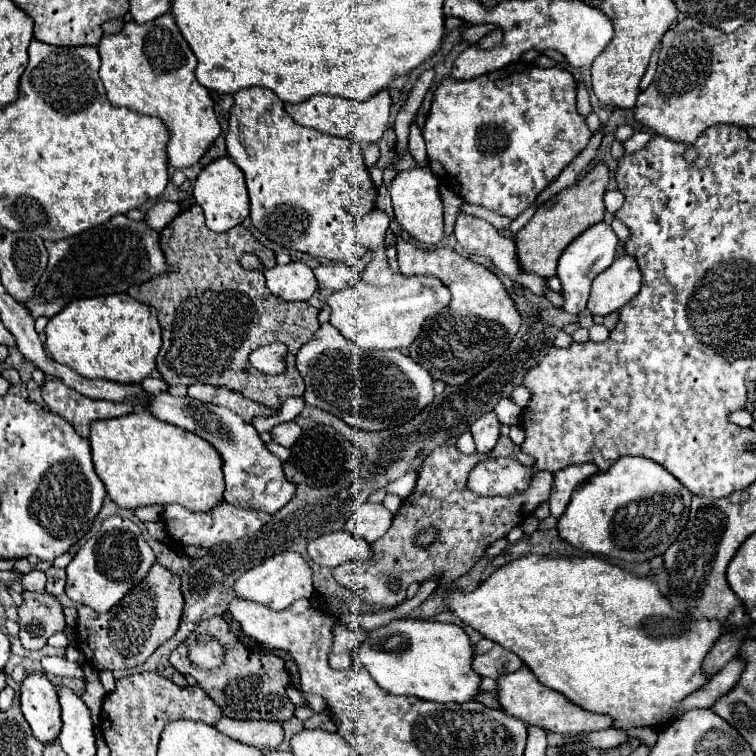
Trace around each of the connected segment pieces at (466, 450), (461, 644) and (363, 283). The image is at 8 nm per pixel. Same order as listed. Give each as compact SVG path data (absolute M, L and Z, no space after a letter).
M469 430L460 435L456 446L464 454L472 454L475 452L475 443Z
M402 619L402 621L390 623L388 627L370 631L368 639L360 643L354 651L354 659L364 669L368 669L372 679L384 691L392 695L412 695L412 697L436 701L436 703L466 703L476 699L478 693L482 693L482 687L480 687L482 677L472 669L474 655L476 655L474 645L462 627L438 623L438 621L422 621L422 619Z
M372 251L374 257L360 273L360 281L354 287L336 291L328 297L332 309L330 323L360 349L408 349L418 337L424 319L434 317L450 305L450 293L442 281L428 275L406 277L394 273L382 251Z

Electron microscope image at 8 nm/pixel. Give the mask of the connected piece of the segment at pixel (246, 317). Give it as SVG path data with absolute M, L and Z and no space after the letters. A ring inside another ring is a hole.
M200 205L190 207L188 211L180 213L162 233L160 233L160 247L168 265L178 265L176 271L164 271L160 277L152 277L142 285L134 285L126 293L146 305L152 305L158 311L158 321L162 327L162 349L158 353L156 365L162 379L172 385L220 385L256 401L260 405L268 405L272 409L280 409L288 397L302 397L304 395L304 381L296 369L296 353L302 345L306 345L316 331L320 329L318 323L318 309L310 303L288 303L280 297L274 297L264 279L264 271L258 269L244 269L240 257L244 253L252 253L260 259L264 269L272 269L276 265L276 255L272 249L264 247L254 235L244 227L238 225L226 233L214 233L206 227L206 217ZM268 343L284 343L288 345L286 355L286 373L282 375L264 375L256 371L248 357L252 351L260 349Z

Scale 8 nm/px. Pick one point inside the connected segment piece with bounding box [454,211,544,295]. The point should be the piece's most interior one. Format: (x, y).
(478, 237)

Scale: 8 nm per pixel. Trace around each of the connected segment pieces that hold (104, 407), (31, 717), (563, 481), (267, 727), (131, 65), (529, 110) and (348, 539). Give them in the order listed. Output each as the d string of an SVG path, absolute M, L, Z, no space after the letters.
M52 379L42 385L42 399L48 411L64 417L82 437L88 437L90 423L96 419L122 417L134 411L130 403L112 403L84 397L76 393L76 389L64 385L60 379Z
M28 673L22 681L22 713L32 727L34 737L42 743L54 743L60 735L60 703L56 687L42 673Z
M592 463L572 465L572 467L566 467L566 469L558 471L554 475L554 487L552 487L552 495L550 495L550 501L548 501L550 503L550 513L554 517L560 517L570 503L572 491L594 473L598 473L598 467L592 465Z
M222 717L216 723L216 729L230 739L236 739L246 745L254 745L258 749L278 749L284 739L284 727L278 721L240 721Z
M166 13L144 25L128 21L120 33L100 39L98 53L102 59L100 79L110 103L144 115L156 115L166 123L172 133L168 143L168 163L172 167L184 169L198 163L222 129L216 121L208 89L194 77L196 57L184 41L174 15Z
M516 61L470 81L444 79L436 89L422 135L428 151L428 165L448 189L470 205L482 205L498 215L516 219L586 147L592 133L584 117L576 111L576 81L570 71L560 67L540 69Z
M336 531L314 539L308 545L308 555L314 563L324 567L338 567L340 563L352 559L372 559L374 551L370 543L364 543L360 537L352 537L348 531Z

